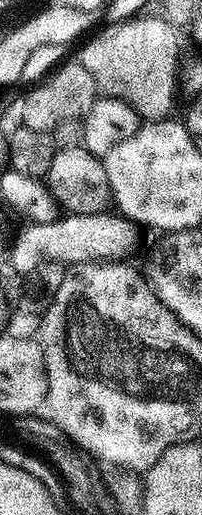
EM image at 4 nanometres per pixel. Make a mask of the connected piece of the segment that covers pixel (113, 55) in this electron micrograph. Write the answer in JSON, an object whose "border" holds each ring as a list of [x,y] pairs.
{"border":[[[142,16],[131,17],[123,22],[104,25],[104,30],[92,33],[87,43],[80,48],[77,61],[93,76],[95,89],[104,98],[116,98],[131,107],[140,119],[166,119],[175,106],[175,73],[179,70],[179,34],[177,26],[162,20]]]}

